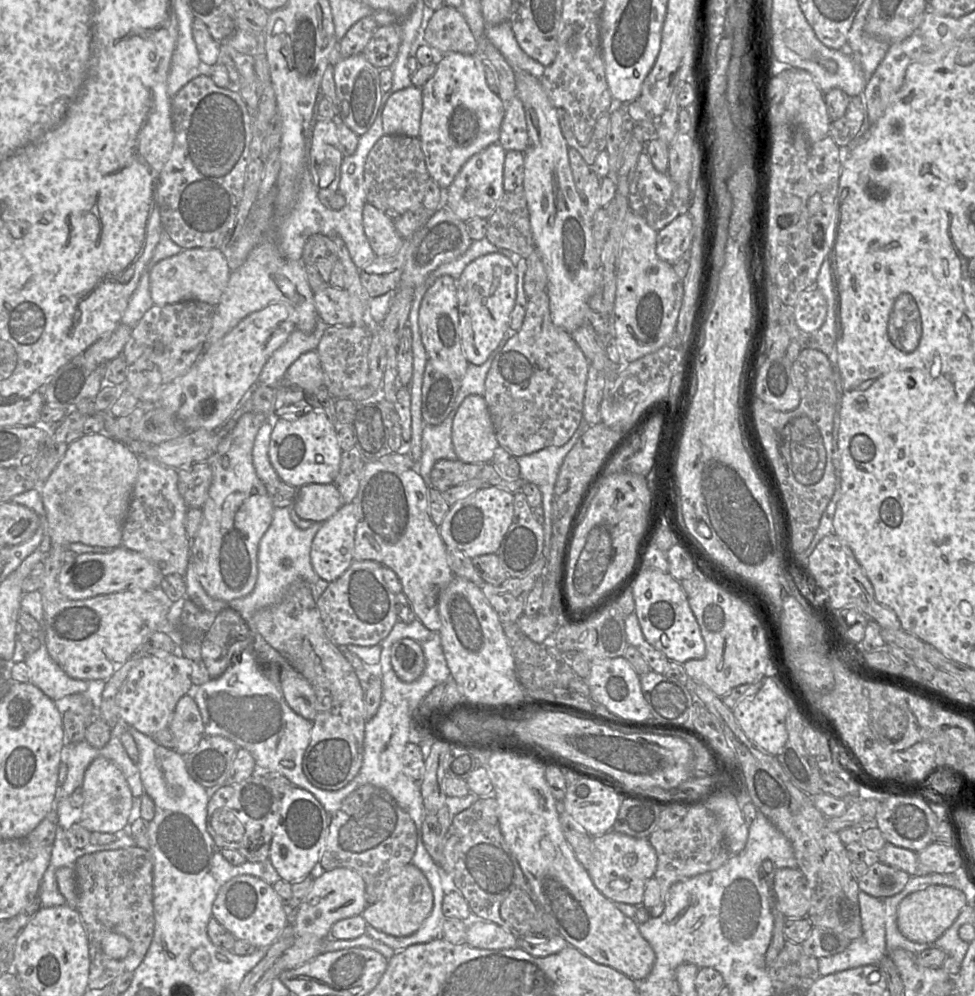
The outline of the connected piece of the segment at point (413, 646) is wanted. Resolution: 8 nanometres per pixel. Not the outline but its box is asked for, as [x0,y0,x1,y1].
[391,638,425,683]

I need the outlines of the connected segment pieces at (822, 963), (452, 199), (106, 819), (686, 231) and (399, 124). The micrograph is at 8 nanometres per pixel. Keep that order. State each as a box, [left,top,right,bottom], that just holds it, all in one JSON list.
[[818,890,888,976],[442,143,506,222],[78,757,134,834],[656,213,693,265],[383,86,422,137]]

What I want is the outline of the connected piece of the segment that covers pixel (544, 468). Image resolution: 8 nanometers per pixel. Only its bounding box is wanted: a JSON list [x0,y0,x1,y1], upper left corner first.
[516,419,589,562]

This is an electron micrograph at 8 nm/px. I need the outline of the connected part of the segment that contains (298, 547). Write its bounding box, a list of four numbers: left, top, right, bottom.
[234,508,323,623]

